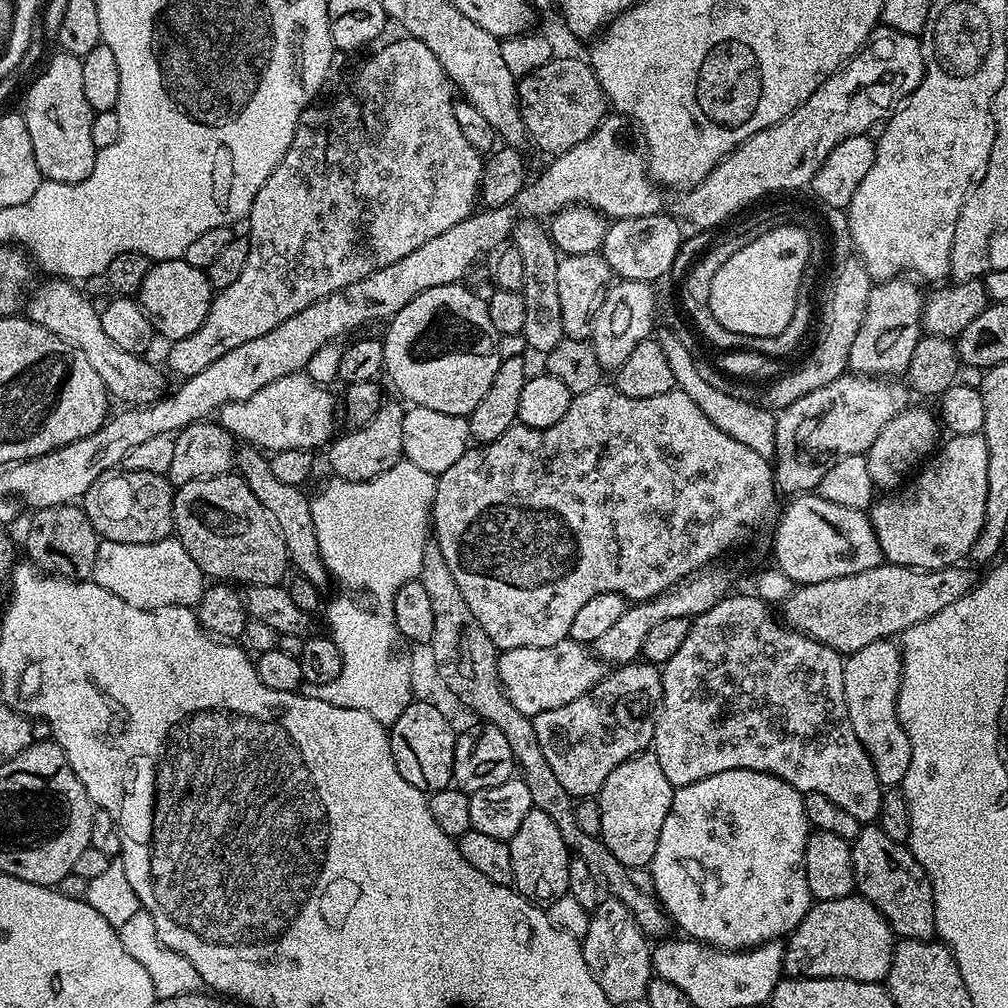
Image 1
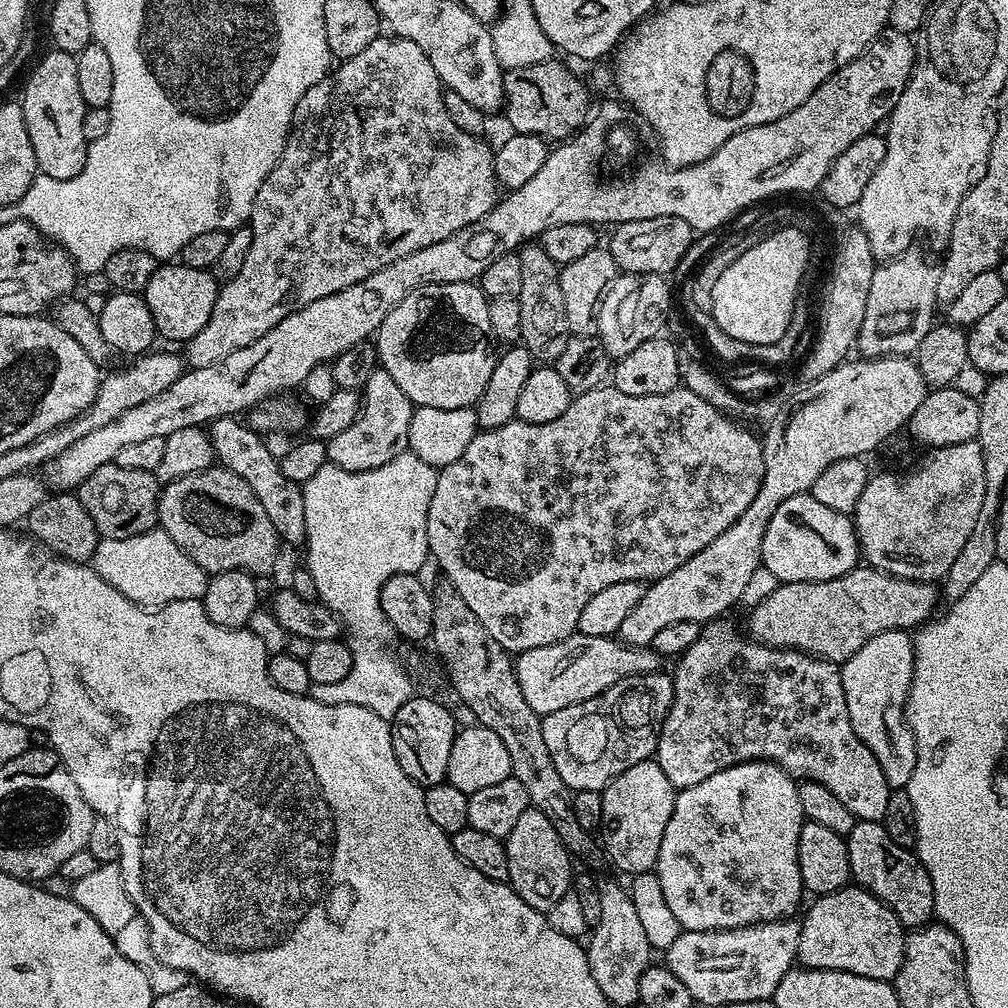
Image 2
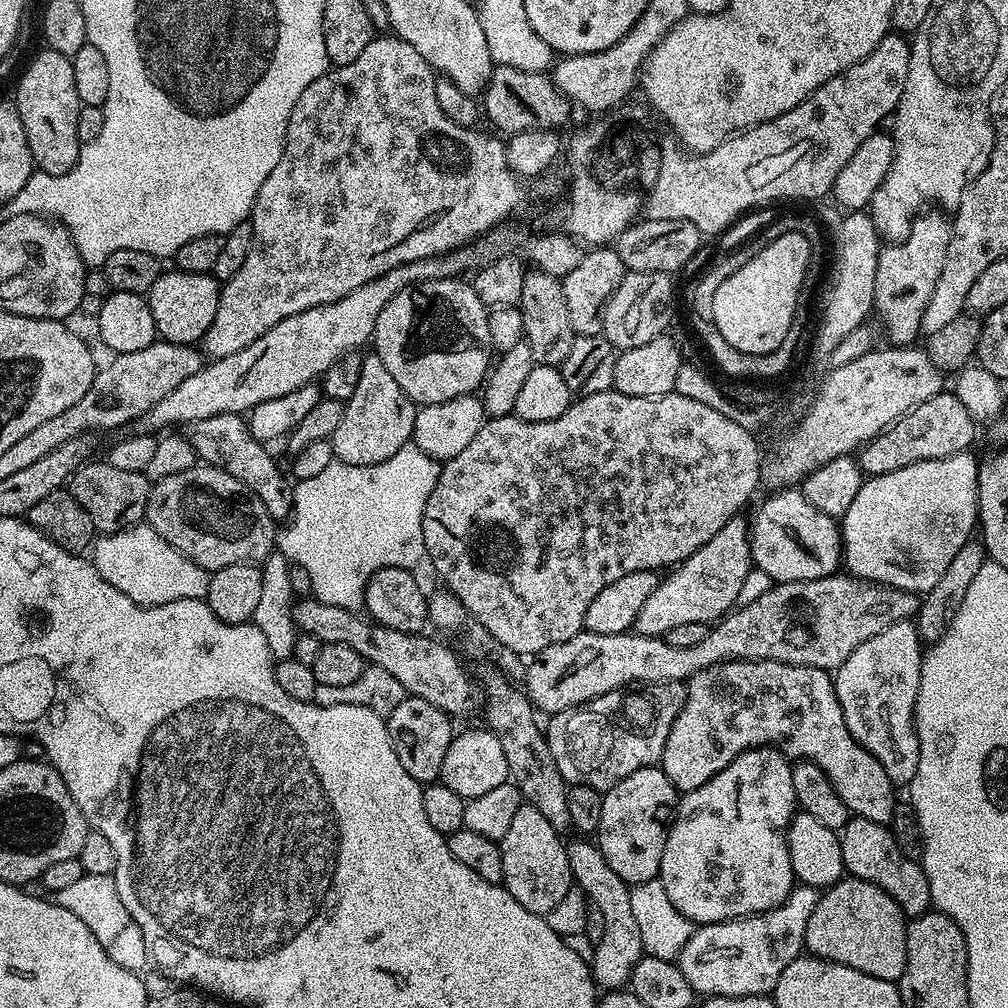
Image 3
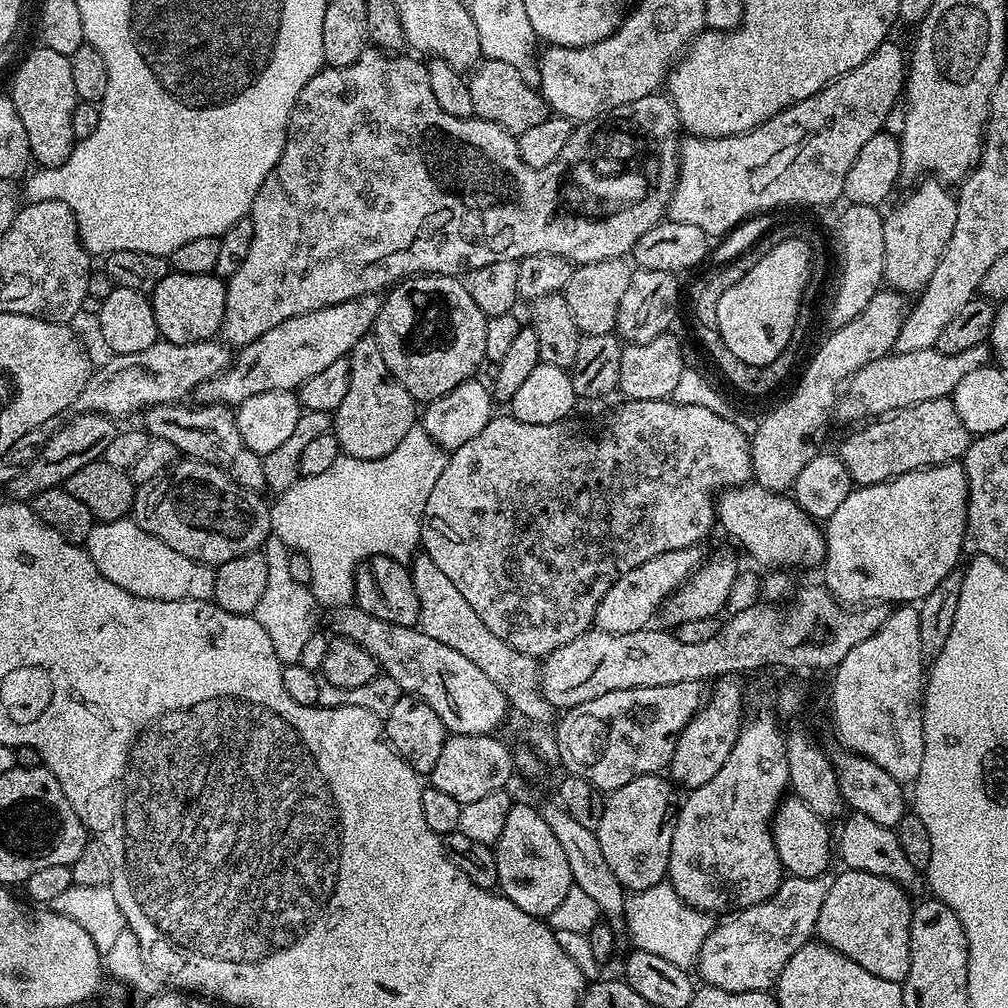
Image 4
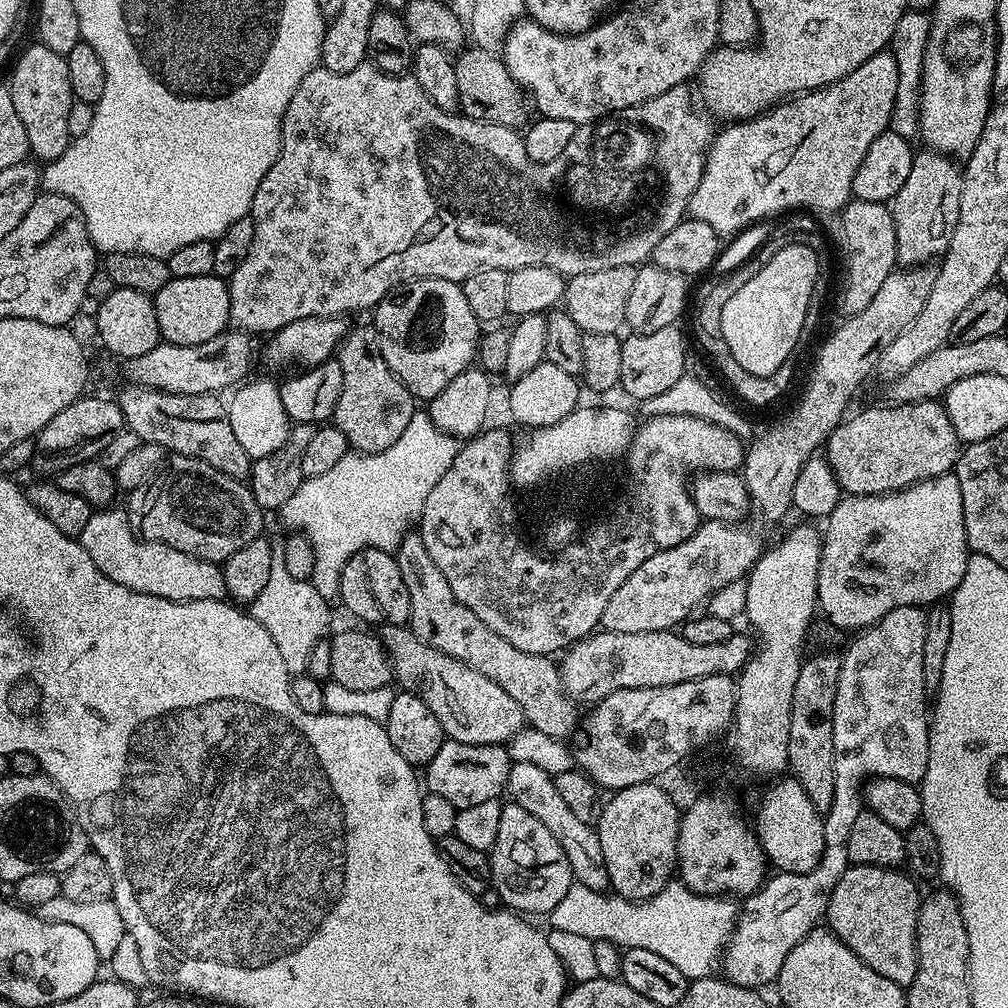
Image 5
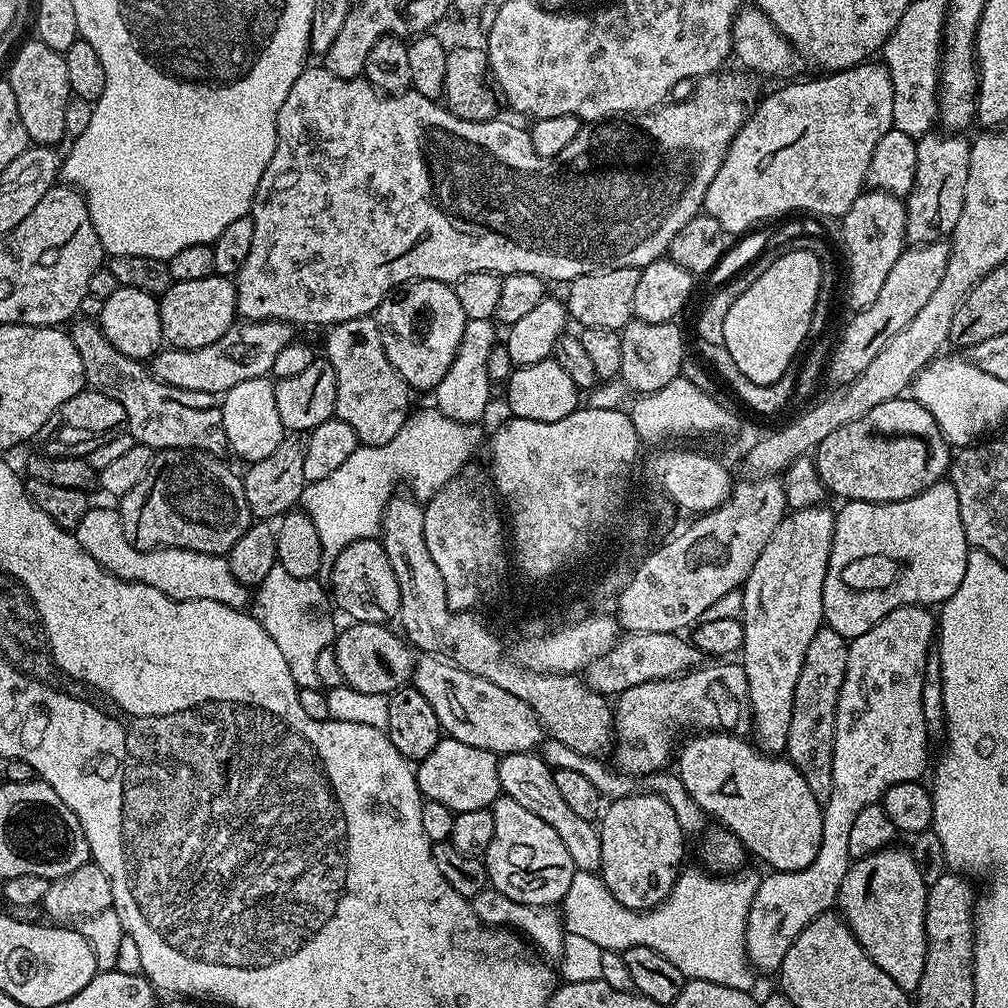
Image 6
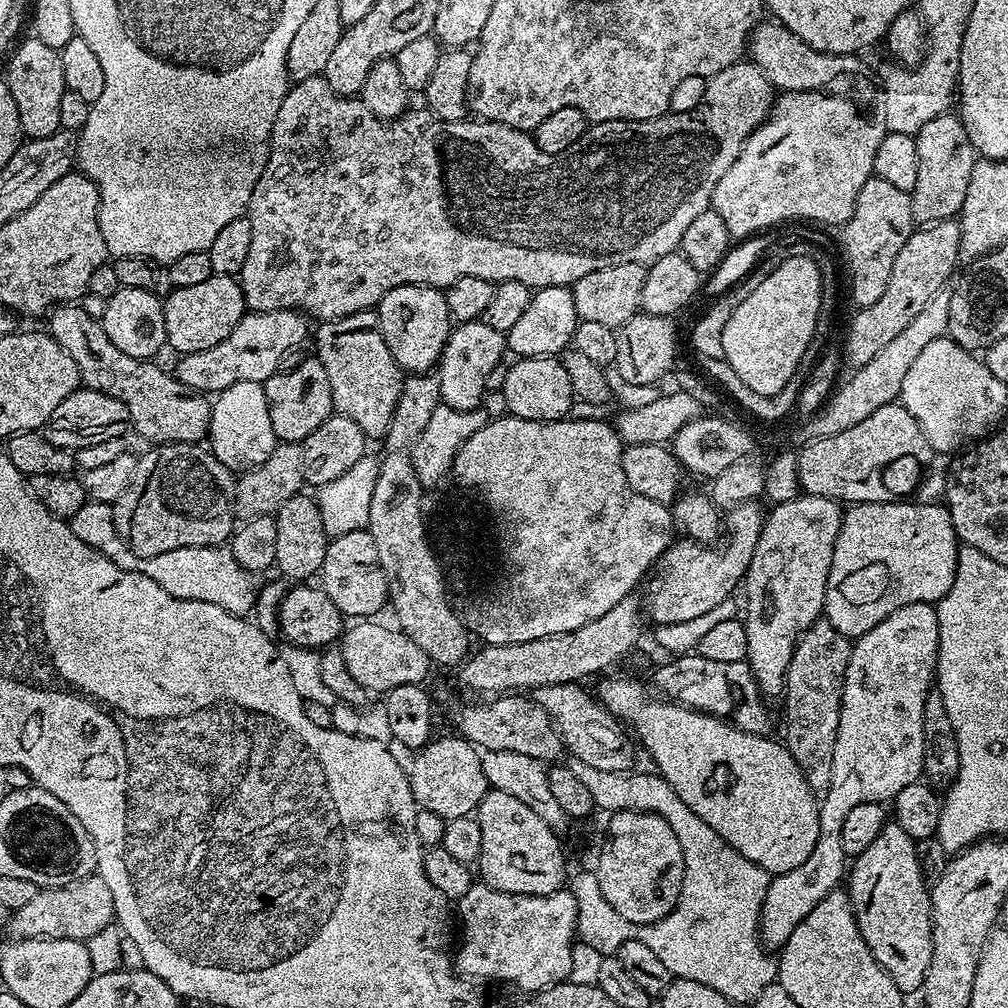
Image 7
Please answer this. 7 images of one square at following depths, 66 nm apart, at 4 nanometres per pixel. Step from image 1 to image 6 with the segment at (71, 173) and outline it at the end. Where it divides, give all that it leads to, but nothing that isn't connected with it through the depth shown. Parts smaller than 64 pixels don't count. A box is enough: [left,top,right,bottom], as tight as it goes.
[6,40,73,146]

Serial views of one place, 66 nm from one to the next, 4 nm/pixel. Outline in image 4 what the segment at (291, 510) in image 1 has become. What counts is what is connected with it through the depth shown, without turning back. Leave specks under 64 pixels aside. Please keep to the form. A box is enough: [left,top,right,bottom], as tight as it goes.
[142,403,264,490]

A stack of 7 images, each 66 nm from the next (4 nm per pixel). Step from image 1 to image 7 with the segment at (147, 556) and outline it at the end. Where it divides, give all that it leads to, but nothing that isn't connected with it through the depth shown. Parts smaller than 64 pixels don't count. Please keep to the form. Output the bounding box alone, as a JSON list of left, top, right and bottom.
[70,500,258,617]

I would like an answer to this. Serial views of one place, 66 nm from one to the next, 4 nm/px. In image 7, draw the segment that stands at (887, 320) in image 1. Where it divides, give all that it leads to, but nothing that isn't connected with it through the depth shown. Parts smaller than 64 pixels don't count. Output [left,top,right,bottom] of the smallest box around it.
[912,114,978,226]

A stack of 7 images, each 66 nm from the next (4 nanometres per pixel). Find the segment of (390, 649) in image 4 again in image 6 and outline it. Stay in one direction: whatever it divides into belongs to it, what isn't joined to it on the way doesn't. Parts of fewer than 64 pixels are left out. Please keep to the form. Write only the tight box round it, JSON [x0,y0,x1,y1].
[411,654,546,757]

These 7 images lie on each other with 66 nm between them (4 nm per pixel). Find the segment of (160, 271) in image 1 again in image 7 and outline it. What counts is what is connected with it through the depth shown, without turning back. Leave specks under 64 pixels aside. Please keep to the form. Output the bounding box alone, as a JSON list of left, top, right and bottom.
[162,274,246,354]

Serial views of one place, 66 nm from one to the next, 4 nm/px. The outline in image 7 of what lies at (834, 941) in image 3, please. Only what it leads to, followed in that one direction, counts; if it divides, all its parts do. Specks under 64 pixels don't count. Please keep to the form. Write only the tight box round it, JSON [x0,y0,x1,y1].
[846,823,932,994]

